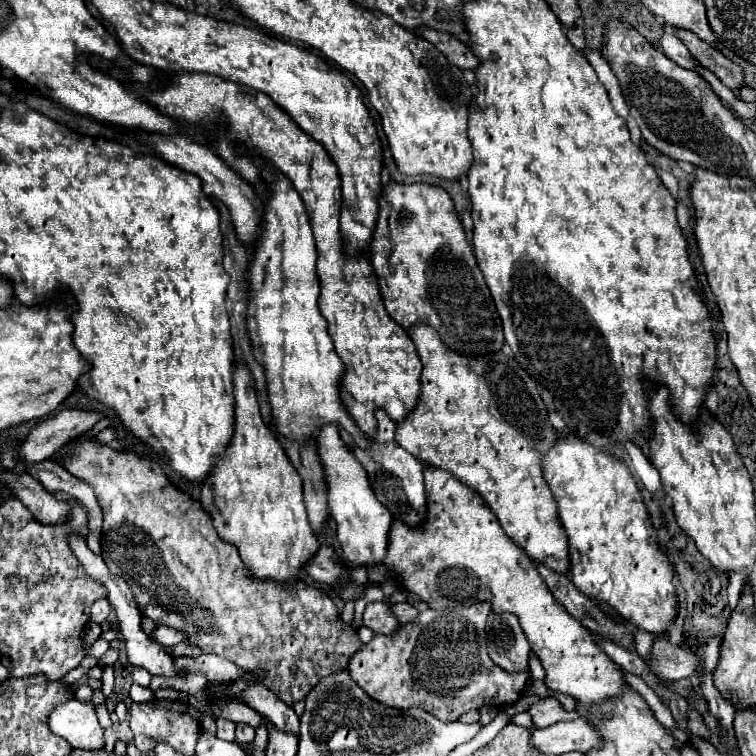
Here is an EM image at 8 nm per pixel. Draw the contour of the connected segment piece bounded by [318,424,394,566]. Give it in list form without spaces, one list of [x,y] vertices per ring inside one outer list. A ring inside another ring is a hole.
[[[328,424],[318,434],[318,454],[326,470],[328,482],[328,502],[332,518],[336,520],[336,534],[342,546],[342,552],[350,564],[382,564],[388,554],[388,538],[392,528],[392,514],[376,502],[372,488],[368,486],[368,476],[352,452],[346,448],[338,434],[336,424]]]

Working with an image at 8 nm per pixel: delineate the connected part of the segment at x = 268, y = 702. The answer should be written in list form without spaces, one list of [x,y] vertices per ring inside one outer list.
[[[254,684],[244,692],[244,702],[254,706],[260,714],[264,714],[274,728],[282,732],[298,734],[300,730],[300,718],[294,714],[290,706],[284,706],[270,690],[266,690],[262,684]]]

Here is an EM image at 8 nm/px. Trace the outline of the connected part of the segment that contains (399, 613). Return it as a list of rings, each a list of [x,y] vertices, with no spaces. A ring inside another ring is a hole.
[[[408,602],[396,604],[396,606],[392,608],[392,612],[394,612],[394,616],[398,618],[400,624],[408,624],[408,618],[416,618],[416,616],[418,616],[418,610],[416,610],[412,604],[408,604]]]

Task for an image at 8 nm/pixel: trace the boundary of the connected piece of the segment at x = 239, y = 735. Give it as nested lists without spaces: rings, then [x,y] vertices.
[[[236,724],[236,744],[240,746],[250,746],[254,740],[254,728],[250,724]]]

